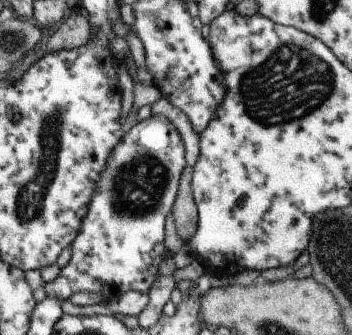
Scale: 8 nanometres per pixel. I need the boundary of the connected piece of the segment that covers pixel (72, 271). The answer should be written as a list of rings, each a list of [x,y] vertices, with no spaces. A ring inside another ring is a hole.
[[[150,113],[139,119],[123,133],[122,139],[110,152],[106,167],[98,175],[96,188],[90,198],[88,211],[81,221],[78,233],[71,241],[72,255],[60,269],[55,280],[42,284],[45,296],[56,301],[67,300],[78,292],[97,293],[104,302],[121,298],[128,290],[147,293],[159,276],[158,268],[168,255],[164,247],[164,220],[172,209],[178,193],[178,180],[186,165],[184,146],[173,122],[161,113]]]

